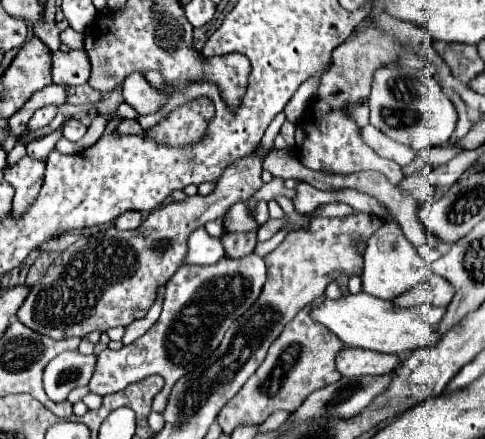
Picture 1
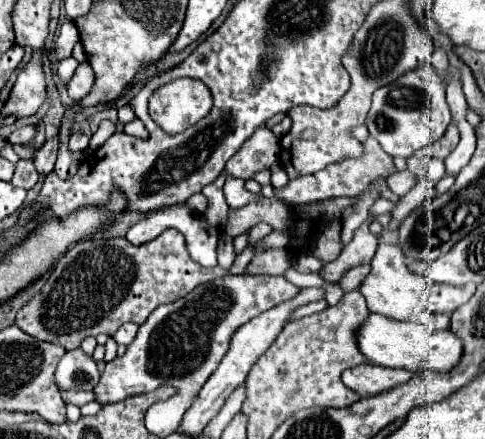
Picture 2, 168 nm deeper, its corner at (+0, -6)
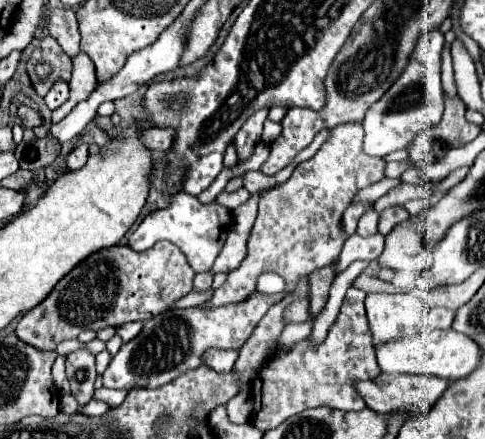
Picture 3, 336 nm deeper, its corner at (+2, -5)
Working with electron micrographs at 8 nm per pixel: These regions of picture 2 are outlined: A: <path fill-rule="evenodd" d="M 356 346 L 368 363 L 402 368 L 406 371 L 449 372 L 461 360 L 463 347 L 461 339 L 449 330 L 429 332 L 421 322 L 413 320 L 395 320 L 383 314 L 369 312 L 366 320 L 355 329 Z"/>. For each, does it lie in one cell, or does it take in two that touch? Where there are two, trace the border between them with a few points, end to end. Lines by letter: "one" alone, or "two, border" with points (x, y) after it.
A: one

